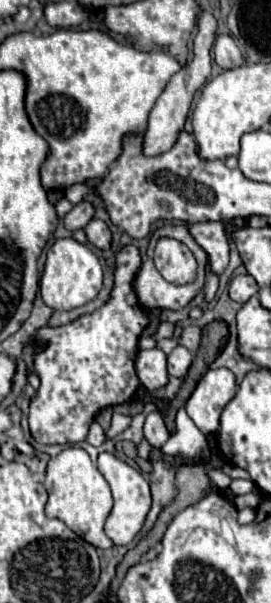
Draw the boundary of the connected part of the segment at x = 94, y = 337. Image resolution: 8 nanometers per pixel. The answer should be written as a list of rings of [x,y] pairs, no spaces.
[[[126,245],[116,253],[114,289],[108,301],[96,311],[66,325],[40,327],[34,333],[34,367],[40,387],[30,401],[28,425],[38,443],[74,445],[88,437],[88,427],[104,407],[128,403],[140,387],[134,369],[138,339],[150,319],[134,291],[134,277],[140,269],[140,249]]]

